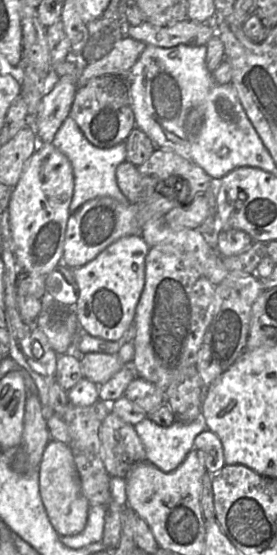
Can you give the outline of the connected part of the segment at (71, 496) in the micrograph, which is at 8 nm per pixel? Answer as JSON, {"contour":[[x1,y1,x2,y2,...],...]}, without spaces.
{"contour":[[50,440,39,465,39,489,50,523,60,537,77,535,86,526,90,505,82,494,79,474,69,445]]}

